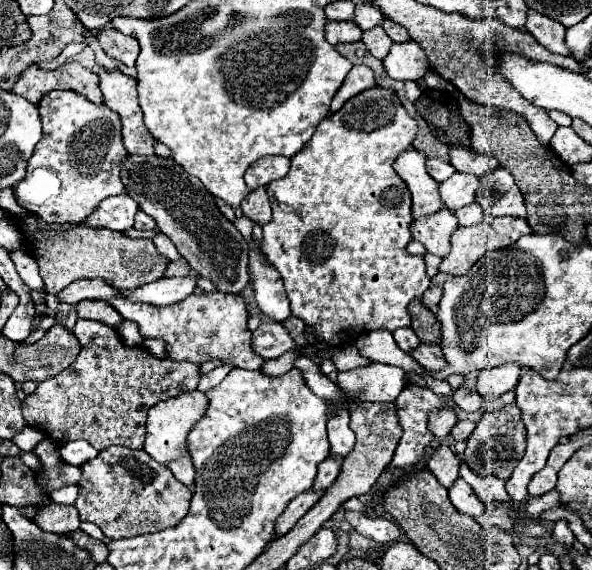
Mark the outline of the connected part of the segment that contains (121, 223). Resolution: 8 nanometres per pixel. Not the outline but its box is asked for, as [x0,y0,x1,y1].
[83,194,139,232]

